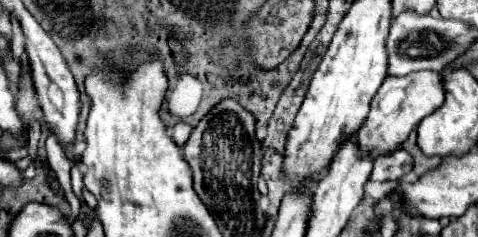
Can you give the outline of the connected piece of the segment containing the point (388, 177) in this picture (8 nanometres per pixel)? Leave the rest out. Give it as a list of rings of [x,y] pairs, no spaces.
[[[404,149],[386,153],[374,159],[374,169],[370,181],[400,181],[412,169],[412,157]]]

